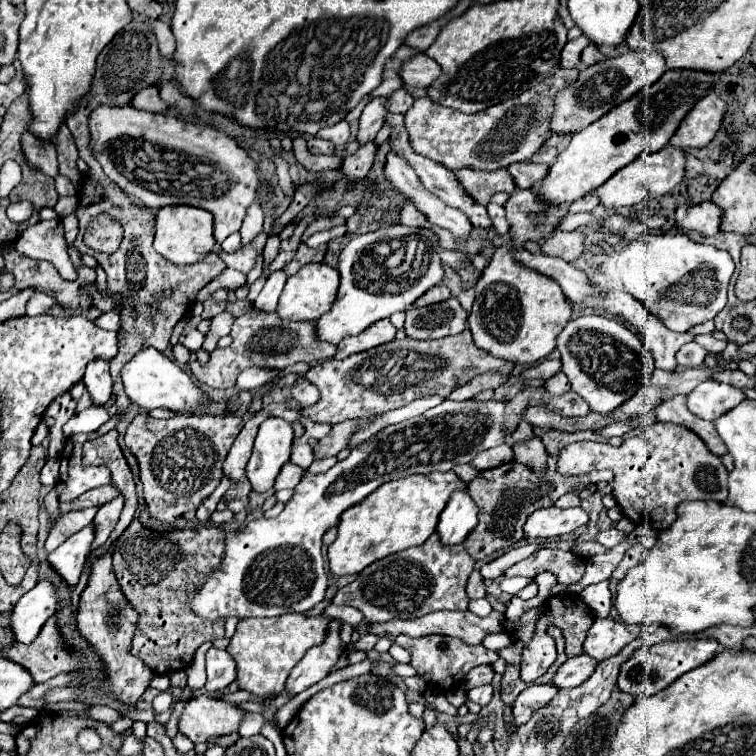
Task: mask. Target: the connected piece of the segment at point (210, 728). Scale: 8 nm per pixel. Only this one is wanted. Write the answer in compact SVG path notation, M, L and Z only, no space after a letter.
M207 696L191 698L179 720L179 732L189 736L195 744L207 738L219 738L237 732L247 710L233 702L215 700Z

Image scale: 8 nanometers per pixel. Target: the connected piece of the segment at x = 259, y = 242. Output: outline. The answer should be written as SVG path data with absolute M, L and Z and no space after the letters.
M263 232L263 234L259 234L259 236L255 238L253 244L249 244L249 246L241 246L235 254L221 252L219 256L227 262L229 268L235 268L235 270L239 270L239 272L243 272L243 274L249 274L249 272L255 268L255 264L257 264L257 256L261 254L265 242L267 242L267 234Z

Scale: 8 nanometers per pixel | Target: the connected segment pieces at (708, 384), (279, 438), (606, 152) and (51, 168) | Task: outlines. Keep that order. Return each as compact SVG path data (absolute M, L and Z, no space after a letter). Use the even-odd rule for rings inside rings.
M717 380L703 382L687 394L689 412L703 420L713 420L725 414L725 410L731 410L741 400L745 400L745 396L737 388Z
M271 416L259 426L255 448L247 464L247 476L255 492L267 492L275 484L275 476L289 460L293 428L287 420Z
M667 70L661 80L633 94L629 100L615 106L601 120L573 134L569 146L557 156L539 194L547 202L567 206L573 200L597 190L617 170L633 162L643 152L657 152L669 144L683 118L709 92L713 92L715 72L707 70Z
M25 132L21 144L23 144L25 156L27 156L31 166L35 166L37 170L43 170L45 174L51 174L53 178L57 178L57 174L59 174L57 162L49 160L49 156L55 156L55 146L51 142L37 140L37 136Z

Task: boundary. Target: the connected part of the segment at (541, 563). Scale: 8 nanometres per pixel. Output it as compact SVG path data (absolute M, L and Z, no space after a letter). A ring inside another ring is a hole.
M541 548L529 558L513 564L505 576L525 576L525 578L535 578L539 572L549 570L557 576L561 584L575 584L583 578L585 574L585 558L573 554L573 552L561 552L555 548Z

